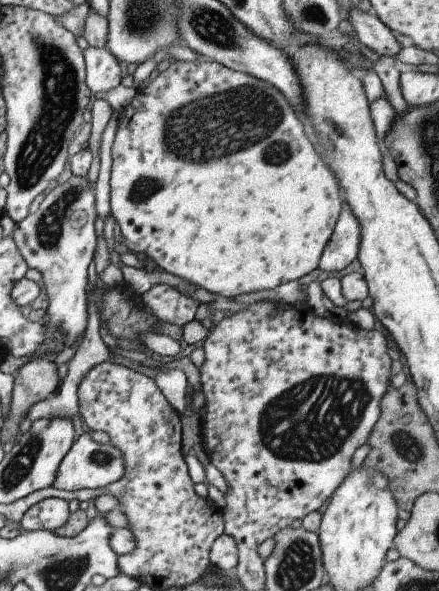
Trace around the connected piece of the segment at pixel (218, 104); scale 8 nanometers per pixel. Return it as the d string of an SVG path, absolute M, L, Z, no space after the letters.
M205 58L170 62L160 67L147 83L136 90L127 108L121 110L117 116L109 173L109 211L119 225L121 237L129 252L136 255L143 253L159 267L159 270L181 277L195 287L201 287L209 293L223 297L234 298L242 293L275 289L282 283L297 281L299 277L313 271L343 208L340 187L317 153L303 120L298 117L279 90L271 87L267 81L261 81L257 77L251 77Z

